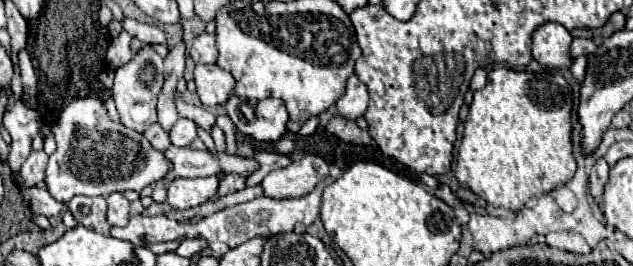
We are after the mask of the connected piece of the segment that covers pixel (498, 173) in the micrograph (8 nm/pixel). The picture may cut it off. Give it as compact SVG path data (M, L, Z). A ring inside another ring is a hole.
M497 67L487 75L487 85L475 91L469 115L465 119L465 131L459 145L459 157L455 161L455 177L467 185L477 197L485 199L493 207L509 211L521 211L531 197L545 195L557 185L567 183L575 169L573 143L571 143L571 109L573 95L569 83L557 71L525 73L509 67Z

